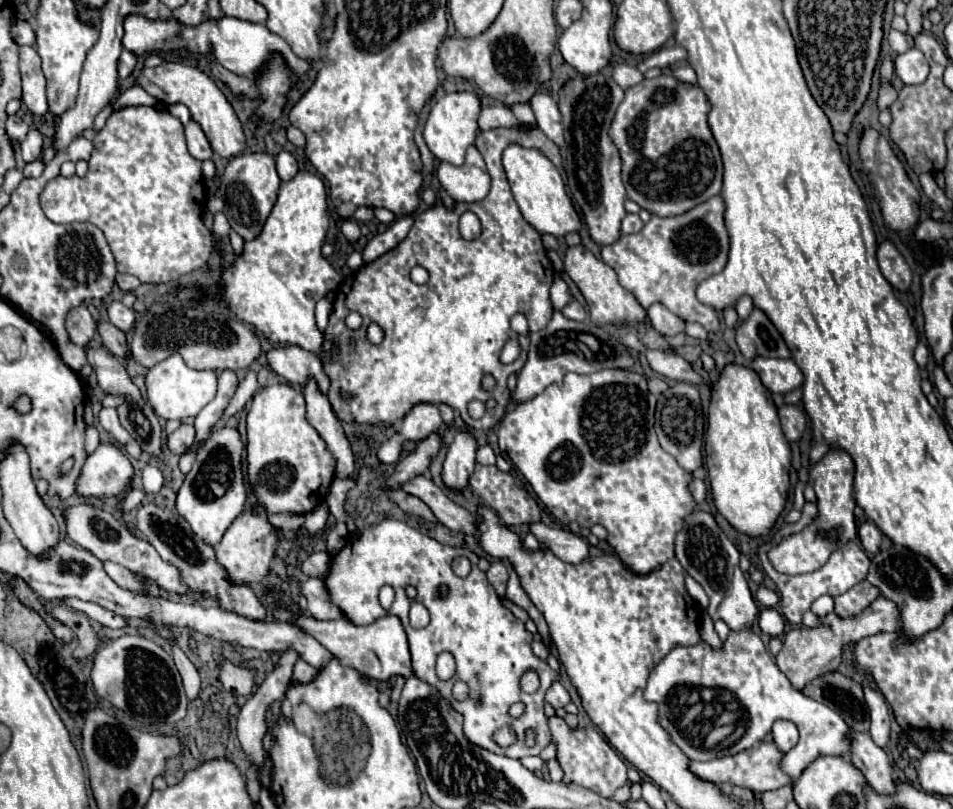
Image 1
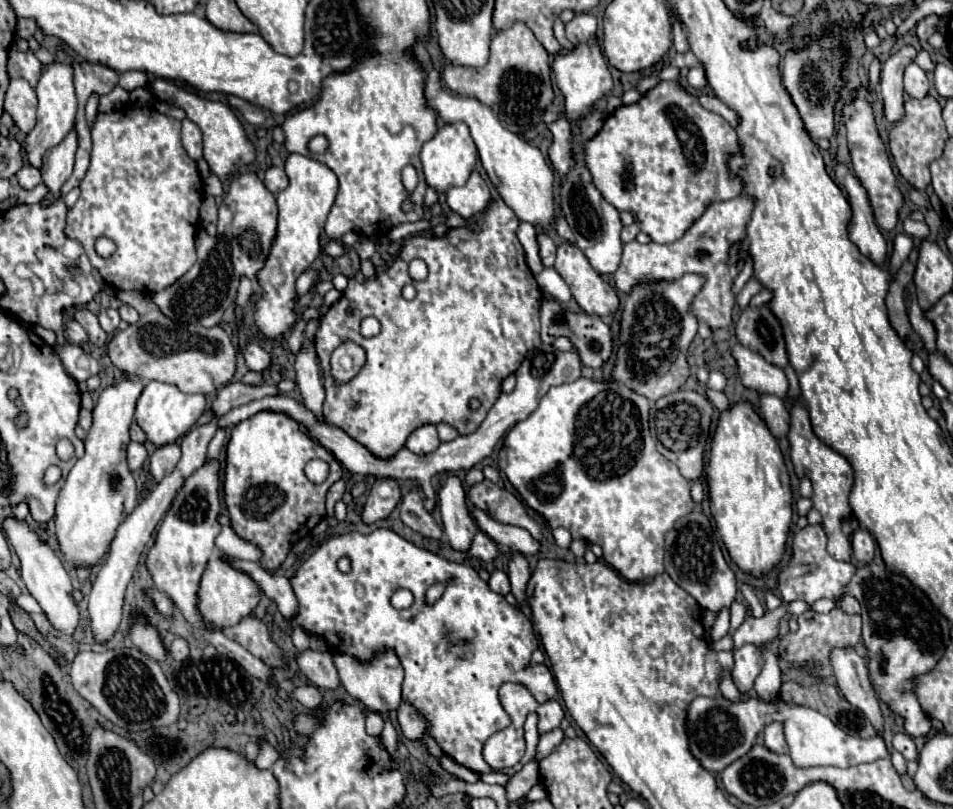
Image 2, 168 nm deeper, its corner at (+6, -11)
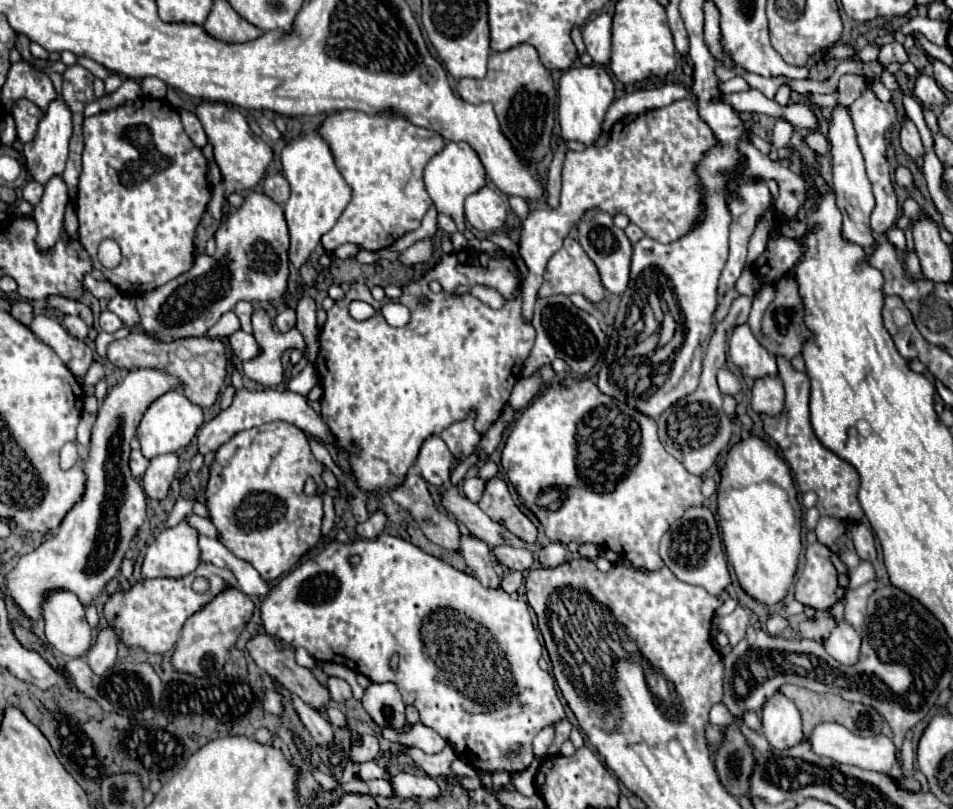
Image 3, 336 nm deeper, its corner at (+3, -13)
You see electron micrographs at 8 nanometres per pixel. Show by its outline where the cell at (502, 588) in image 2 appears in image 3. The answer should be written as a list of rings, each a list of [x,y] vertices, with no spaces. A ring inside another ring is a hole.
[[[512,571],[512,573],[508,573],[508,575],[502,579],[502,589],[504,589],[506,593],[514,593],[514,591],[522,585],[522,581],[524,581],[522,573],[520,573],[520,571]]]

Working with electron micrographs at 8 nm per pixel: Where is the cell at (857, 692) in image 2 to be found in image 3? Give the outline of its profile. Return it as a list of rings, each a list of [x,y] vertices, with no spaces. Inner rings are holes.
[[[836,603],[830,613],[838,621],[838,625],[830,631],[830,637],[824,641],[824,649],[842,665],[852,665],[860,655],[860,633],[844,621],[842,603]]]

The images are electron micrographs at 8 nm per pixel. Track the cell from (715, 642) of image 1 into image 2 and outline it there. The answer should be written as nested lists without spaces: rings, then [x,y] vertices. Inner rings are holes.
[[[719,669],[719,691],[723,697],[731,699],[731,701],[737,701],[739,699],[739,691],[733,683],[733,677],[731,677],[731,671],[729,669]]]

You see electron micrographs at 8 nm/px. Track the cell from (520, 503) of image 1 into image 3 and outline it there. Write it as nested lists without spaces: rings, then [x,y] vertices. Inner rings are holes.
[[[492,477],[486,483],[486,491],[480,499],[480,509],[496,523],[504,525],[510,533],[520,537],[526,543],[536,541],[536,527],[534,523],[516,507],[508,485],[500,477]]]

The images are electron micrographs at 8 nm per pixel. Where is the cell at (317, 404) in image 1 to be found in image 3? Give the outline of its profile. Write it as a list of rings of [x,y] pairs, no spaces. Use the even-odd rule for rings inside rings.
[[[304,295],[298,299],[296,305],[296,315],[298,315],[298,323],[296,327],[300,329],[300,333],[304,335],[308,349],[306,349],[306,359],[314,363],[316,359],[316,351],[318,351],[318,331],[316,331],[316,305],[314,299]]]

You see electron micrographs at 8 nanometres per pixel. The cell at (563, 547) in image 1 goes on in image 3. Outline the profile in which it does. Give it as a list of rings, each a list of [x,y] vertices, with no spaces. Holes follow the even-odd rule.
[[[452,485],[440,495],[440,501],[448,513],[454,515],[454,519],[462,525],[466,525],[472,535],[482,539],[490,549],[498,545],[510,545],[510,547],[524,547],[526,543],[520,541],[516,535],[512,535],[504,525],[492,521],[476,503],[468,501],[464,495],[458,493],[458,487]]]

